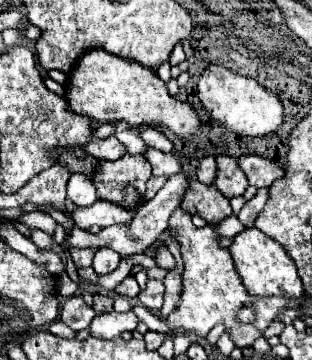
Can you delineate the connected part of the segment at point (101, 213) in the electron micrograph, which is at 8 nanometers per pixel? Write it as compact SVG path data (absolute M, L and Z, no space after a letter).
M68 198L65 200L66 209L70 218L74 220L74 224L78 228L88 230L90 226L112 226L112 224L128 224L128 220L134 216L134 210L124 210L118 204L106 202L106 200L98 200L92 206L76 206Z

